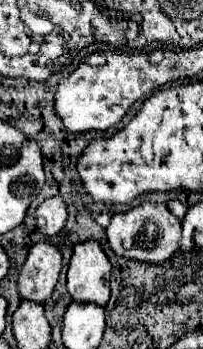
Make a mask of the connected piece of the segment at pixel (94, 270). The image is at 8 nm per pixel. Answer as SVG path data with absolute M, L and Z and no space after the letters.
M98 240L78 242L68 266L68 292L78 302L96 302L106 306L110 298L112 264Z

